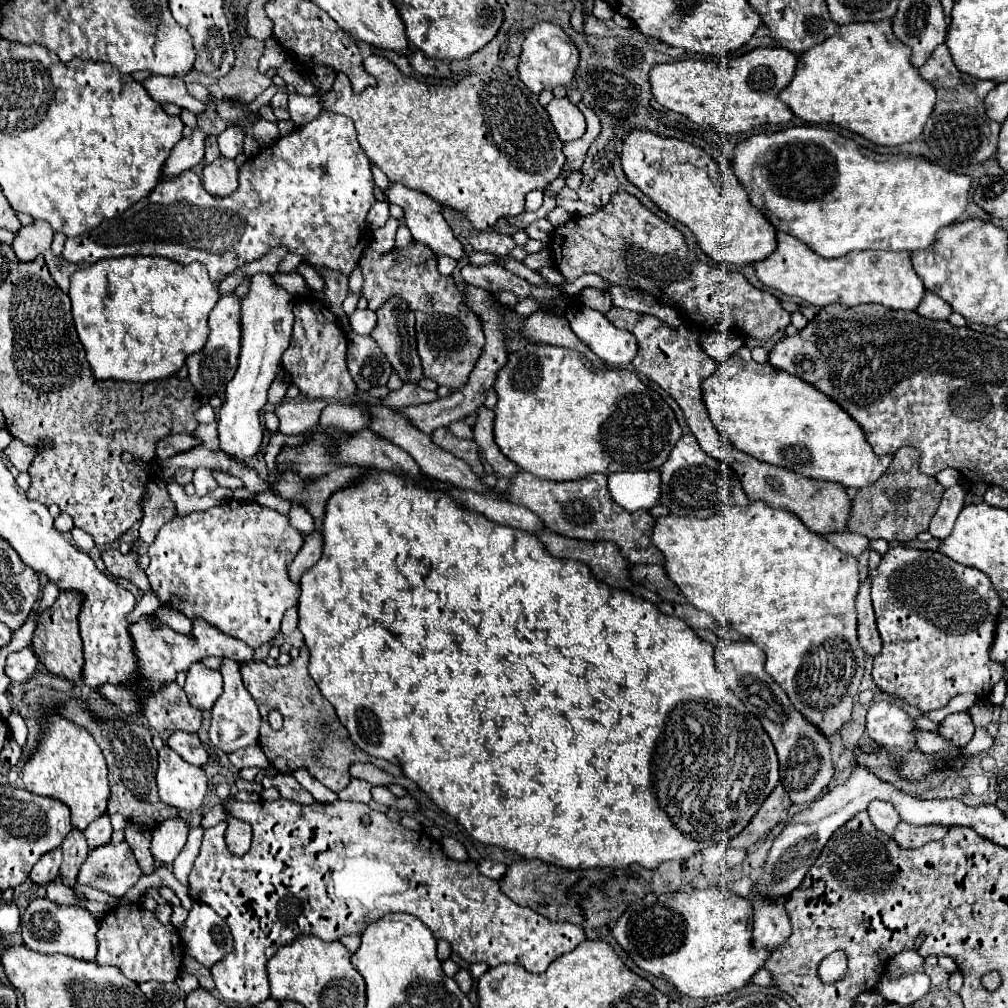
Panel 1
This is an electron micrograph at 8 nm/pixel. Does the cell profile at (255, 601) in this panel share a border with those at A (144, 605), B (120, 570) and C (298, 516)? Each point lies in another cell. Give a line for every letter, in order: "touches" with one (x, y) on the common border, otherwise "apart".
A: touches (157, 596)
B: touches (148, 579)
C: touches (294, 528)

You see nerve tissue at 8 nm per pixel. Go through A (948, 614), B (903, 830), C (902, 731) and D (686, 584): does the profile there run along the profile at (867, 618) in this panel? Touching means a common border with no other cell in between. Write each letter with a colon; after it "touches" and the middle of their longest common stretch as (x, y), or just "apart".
A: touches (874, 614)
B: apart
C: apart
D: touches (856, 620)

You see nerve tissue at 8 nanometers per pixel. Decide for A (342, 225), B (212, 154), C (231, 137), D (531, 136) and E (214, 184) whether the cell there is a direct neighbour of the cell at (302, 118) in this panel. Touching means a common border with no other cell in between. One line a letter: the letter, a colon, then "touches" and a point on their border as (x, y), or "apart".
A: touches (311, 120)
B: apart
C: apart
D: touches (311, 96)
E: apart

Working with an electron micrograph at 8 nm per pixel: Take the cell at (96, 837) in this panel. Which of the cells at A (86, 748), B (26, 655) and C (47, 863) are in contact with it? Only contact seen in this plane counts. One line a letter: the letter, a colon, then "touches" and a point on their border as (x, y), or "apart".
A: touches (94, 820)
B: apart
C: apart

